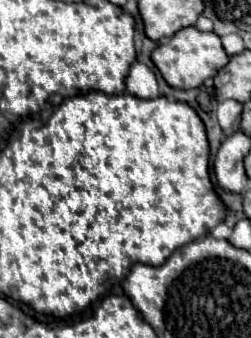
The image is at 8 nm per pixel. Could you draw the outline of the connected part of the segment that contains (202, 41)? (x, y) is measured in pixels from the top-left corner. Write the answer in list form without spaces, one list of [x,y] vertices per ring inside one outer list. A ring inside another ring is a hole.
[[[194,26],[182,28],[172,38],[162,42],[154,52],[152,60],[158,66],[160,74],[172,88],[198,88],[208,78],[214,78],[222,66],[228,64],[228,54],[222,46],[222,40],[214,32],[202,32]]]

